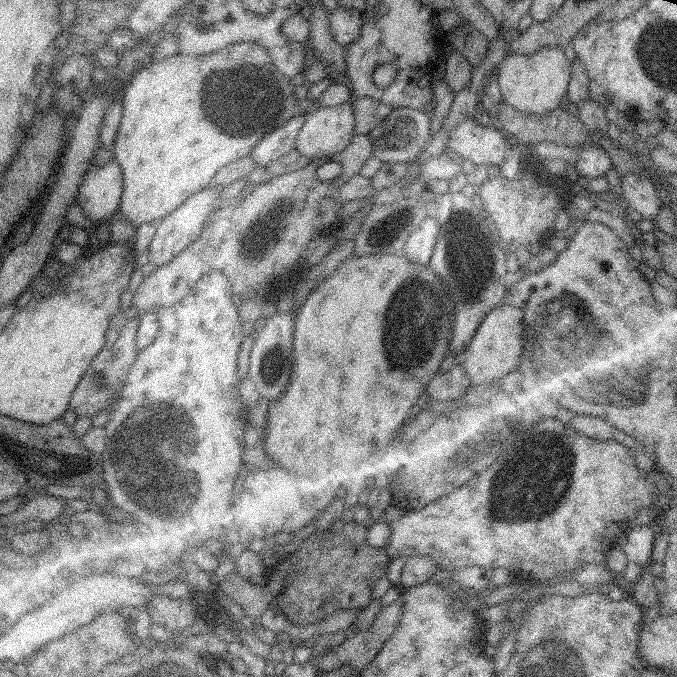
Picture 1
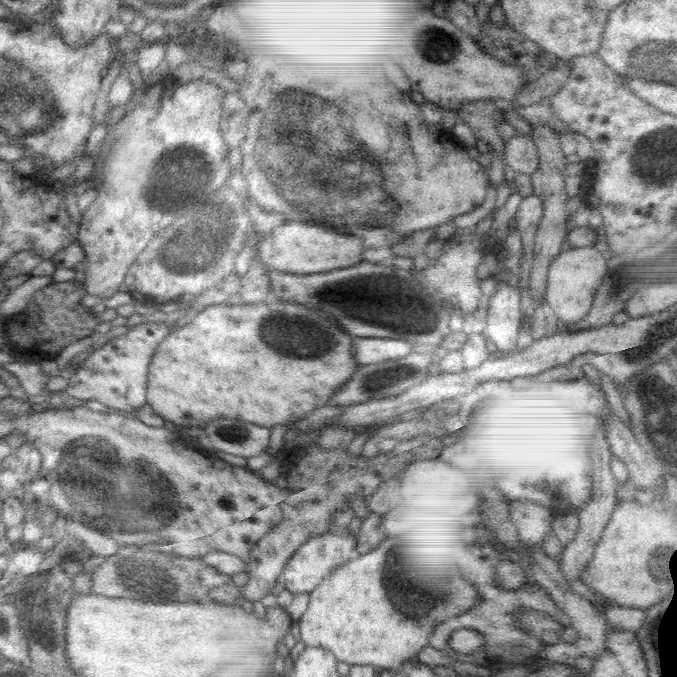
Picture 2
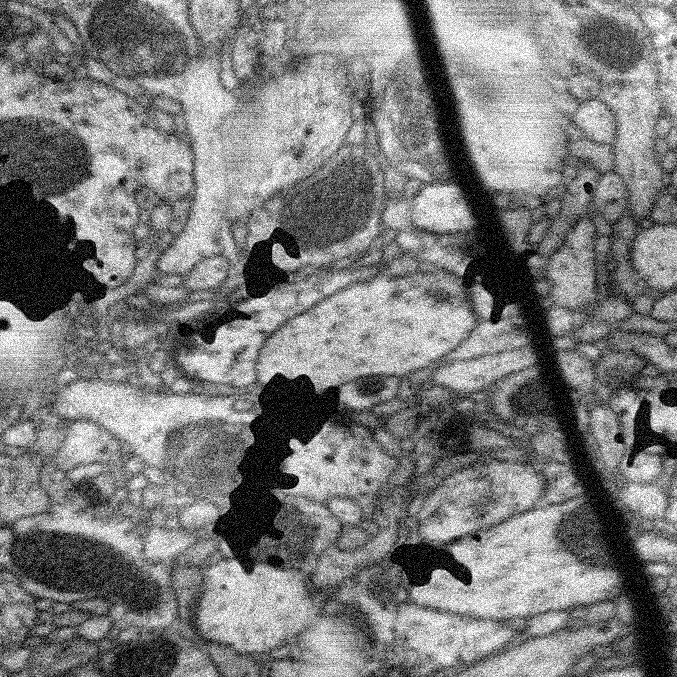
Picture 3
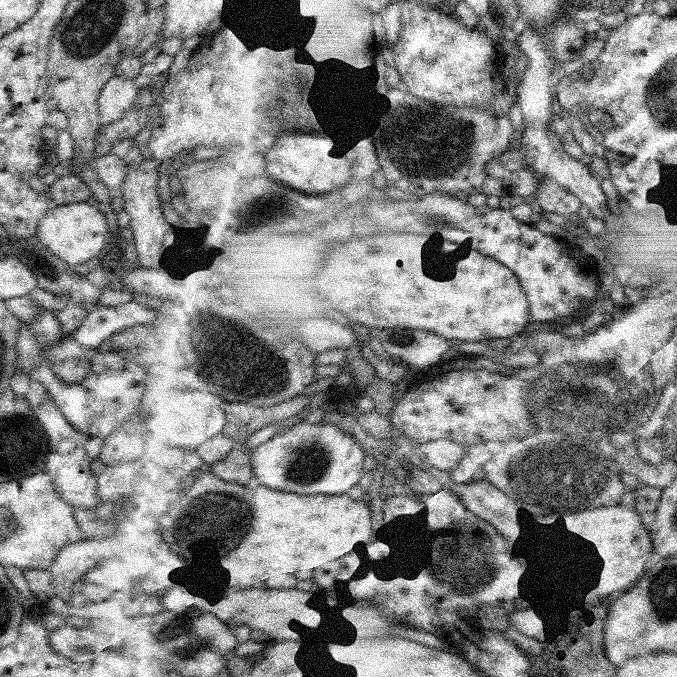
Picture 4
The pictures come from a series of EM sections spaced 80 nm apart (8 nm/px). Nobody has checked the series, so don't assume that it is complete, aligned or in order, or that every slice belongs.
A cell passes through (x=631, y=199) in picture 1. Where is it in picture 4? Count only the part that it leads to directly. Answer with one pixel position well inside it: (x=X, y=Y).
(x=118, y=96)

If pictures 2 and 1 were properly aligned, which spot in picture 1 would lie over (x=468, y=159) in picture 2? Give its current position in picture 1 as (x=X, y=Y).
(x=631, y=255)

